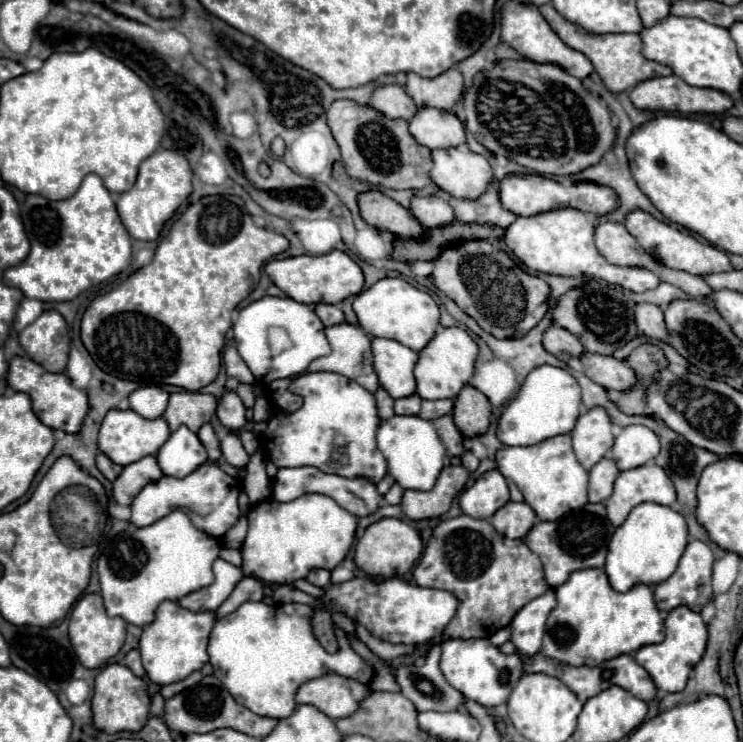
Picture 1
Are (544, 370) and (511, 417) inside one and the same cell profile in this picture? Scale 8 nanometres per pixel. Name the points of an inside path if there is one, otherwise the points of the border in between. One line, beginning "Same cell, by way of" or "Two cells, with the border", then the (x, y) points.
Same cell, by way of (534, 397)

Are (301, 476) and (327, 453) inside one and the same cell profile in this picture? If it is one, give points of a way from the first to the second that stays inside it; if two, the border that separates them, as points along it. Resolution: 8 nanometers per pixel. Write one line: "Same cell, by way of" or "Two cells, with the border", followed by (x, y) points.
Two cells, with the border (279, 468), (311, 466), (325, 473), (340, 475), (347, 479), (365, 478), (371, 483), (376, 484)

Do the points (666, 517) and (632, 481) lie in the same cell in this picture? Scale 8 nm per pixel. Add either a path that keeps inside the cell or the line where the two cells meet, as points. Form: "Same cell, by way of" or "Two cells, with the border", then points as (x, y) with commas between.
Two cells, with the border (616, 528), (622, 525), (627, 520), (629, 513), (641, 503), (653, 502), (671, 506)

